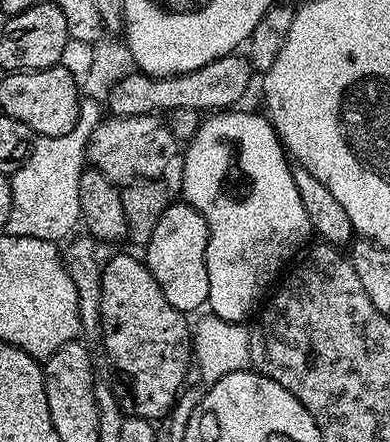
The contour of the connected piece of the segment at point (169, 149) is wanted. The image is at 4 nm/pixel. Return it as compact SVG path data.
M157 114L136 117L103 118L92 133L86 147L85 162L104 177L119 185L127 185L144 179L165 176L166 166L174 159L176 138Z

